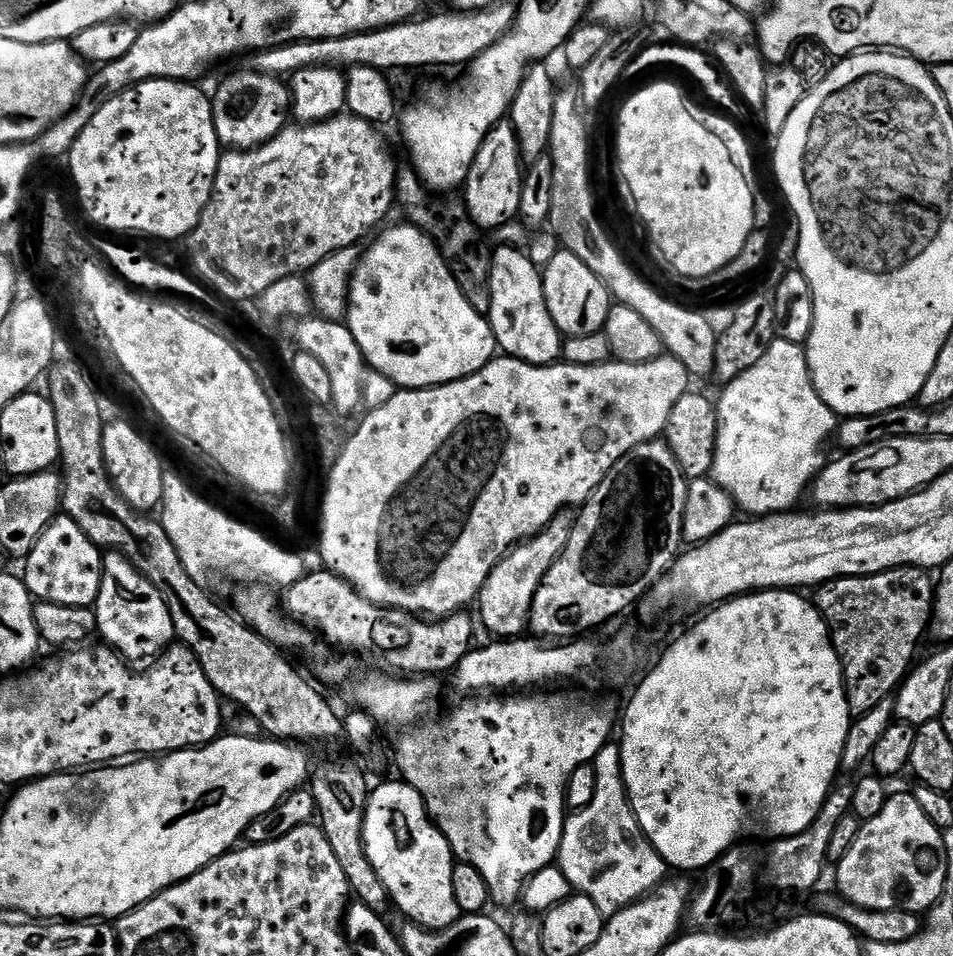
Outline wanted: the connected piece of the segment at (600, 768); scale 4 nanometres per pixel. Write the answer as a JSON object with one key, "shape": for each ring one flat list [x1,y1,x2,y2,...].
{"shape":[[608,743,596,755,594,763,598,778,594,798,590,798,590,806,565,819,558,867,562,874,566,874,573,889,581,896,588,896,607,918,664,883,666,865,648,840,648,835,640,829,632,803,628,800,619,743]]}

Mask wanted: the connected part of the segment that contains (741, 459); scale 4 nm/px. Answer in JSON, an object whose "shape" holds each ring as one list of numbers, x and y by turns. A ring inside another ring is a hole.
{"shape":[[782,339,772,341,770,350,746,374,727,381,724,393,716,404,718,434,716,453,712,463,711,479,715,480,726,494,736,503,741,513,752,518,774,516,793,511,796,504,811,489,820,471,824,469,824,443,833,439,838,428,838,417,818,394,812,385,808,369,808,353,801,345]]}

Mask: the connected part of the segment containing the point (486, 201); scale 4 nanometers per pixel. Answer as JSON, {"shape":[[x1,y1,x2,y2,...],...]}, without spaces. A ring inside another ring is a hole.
{"shape":[[511,123,497,124,490,130,490,134,478,150,474,166,470,166,468,181,462,186,464,205,468,208,470,218,480,229,500,228,503,224,510,223,512,219,515,221,519,217,525,171,518,138]]}

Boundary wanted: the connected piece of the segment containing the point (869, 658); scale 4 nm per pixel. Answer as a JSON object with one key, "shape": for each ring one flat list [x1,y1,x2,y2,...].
{"shape":[[891,568,873,576,842,576,815,589,815,606,828,624,844,668,844,689,853,717,889,699,913,667,916,647,932,618,934,580,928,576,923,568]]}

